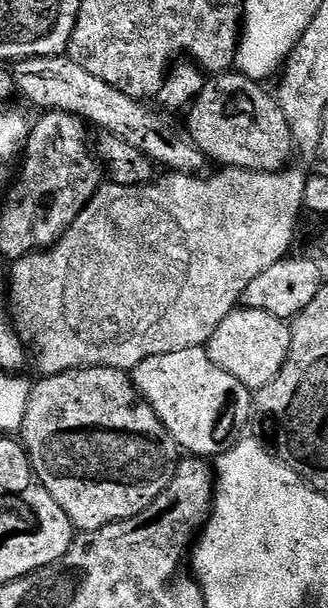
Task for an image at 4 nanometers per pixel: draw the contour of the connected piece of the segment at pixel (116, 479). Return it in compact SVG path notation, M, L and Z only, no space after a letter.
M90 366L86 370L69 370L63 374L43 377L41 380L43 382L39 386L37 383L31 391L30 403L26 409L26 420L22 424L21 433L26 434L24 445L31 455L37 456L39 454L42 457L43 464L54 473L54 478L58 483L53 483L52 493L79 531L93 532L100 529L101 526L136 516L153 504L155 498L159 498L165 490L170 489L170 485L174 483L174 477L178 474L178 463L184 457L183 451L175 442L174 437L171 436L165 423L155 413L153 407L140 400L134 379L127 371L108 368L107 366Z

